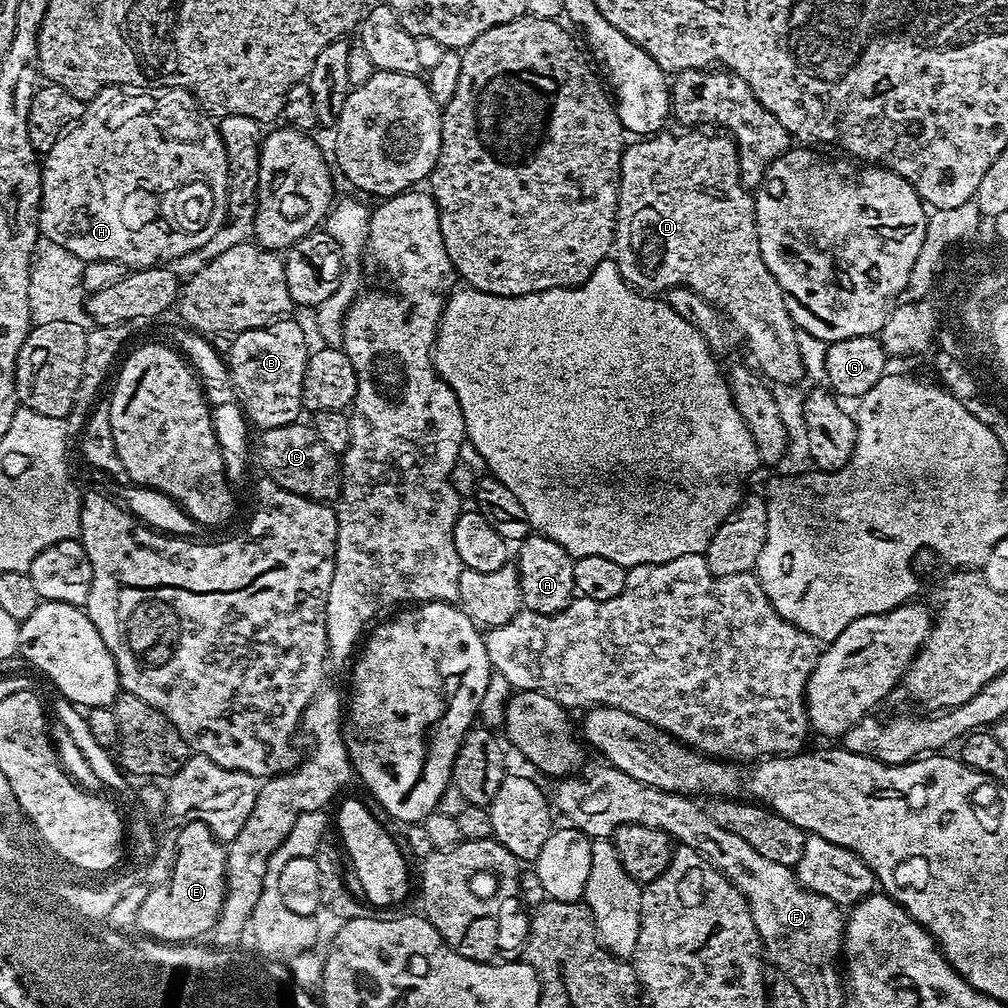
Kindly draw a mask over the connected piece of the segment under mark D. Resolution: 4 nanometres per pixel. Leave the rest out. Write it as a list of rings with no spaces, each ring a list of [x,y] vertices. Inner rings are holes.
[[[661,130],[656,135],[637,139],[635,141],[637,144],[629,143],[624,150],[624,157],[620,163],[620,193],[616,207],[616,239],[614,241],[614,259],[622,278],[632,288],[645,294],[664,294],[668,289],[678,287],[694,290],[702,298],[709,300],[714,307],[720,309],[731,323],[732,320],[736,323],[737,328],[744,335],[745,342],[748,343],[749,350],[752,351],[753,358],[756,359],[757,365],[755,364],[755,367],[762,373],[765,381],[771,382],[773,385],[798,383],[806,376],[804,359],[800,349],[801,333],[790,318],[790,310],[786,310],[786,298],[782,286],[778,286],[774,274],[770,274],[766,262],[762,262],[762,250],[756,229],[756,202],[753,193],[745,188],[744,183],[740,181],[740,152],[736,149],[736,141],[727,134],[715,136],[712,133],[715,131],[712,130],[668,131]]]

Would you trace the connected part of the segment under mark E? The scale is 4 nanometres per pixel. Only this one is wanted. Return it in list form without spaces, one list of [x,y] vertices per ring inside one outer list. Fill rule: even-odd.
[[[188,822],[181,832],[175,833],[176,861],[173,878],[167,889],[151,889],[141,909],[136,924],[145,937],[169,942],[192,942],[216,927],[216,917],[222,910],[226,881],[224,858],[226,848],[205,824]]]

